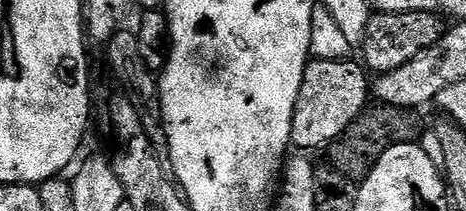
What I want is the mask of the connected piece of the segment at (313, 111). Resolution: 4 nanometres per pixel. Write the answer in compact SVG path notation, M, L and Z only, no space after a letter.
M312 59L302 77L292 114L292 142L296 147L327 148L336 142L344 124L364 112L370 103L370 79L359 62L343 59Z

